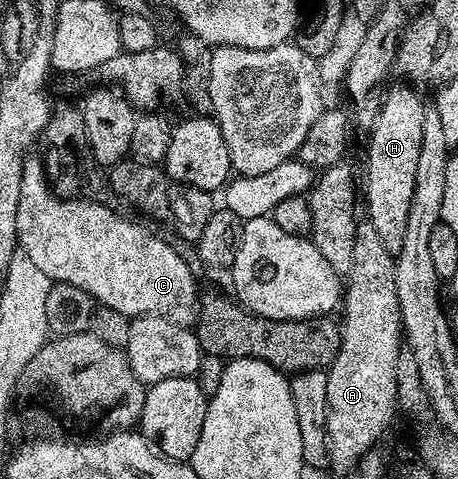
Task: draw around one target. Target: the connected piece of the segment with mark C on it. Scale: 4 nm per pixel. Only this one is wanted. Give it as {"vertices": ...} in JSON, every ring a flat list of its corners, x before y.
{"vertices":[[31,153,24,161,24,173,20,181,20,209,16,209,16,233,18,234,18,245,21,251,32,257,32,262,39,267,54,283,67,283,84,289,96,301,108,305,108,309,116,309,116,313,133,317,135,315,164,315,168,321,172,321,181,327,193,328,198,321,198,305,200,302,200,290,198,283,194,280,194,271,186,264,186,259,174,247,169,247,158,235,145,231,138,223,125,219,115,208,106,206,105,203,93,203,91,199,62,199,55,195,46,177,46,164,37,154]]}

